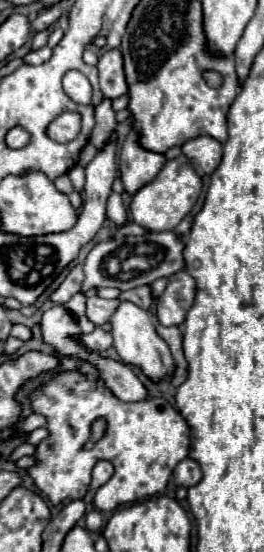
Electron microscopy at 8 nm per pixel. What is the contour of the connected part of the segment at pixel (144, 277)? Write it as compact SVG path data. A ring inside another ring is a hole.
M162 231L162 233L146 233L142 237L122 237L122 239L108 239L98 243L84 263L84 285L82 289L66 303L66 309L78 319L83 333L90 333L95 329L94 324L86 316L86 291L90 287L118 287L120 291L128 291L140 285L150 285L152 281L160 277L170 277L184 269L184 257L182 257L184 241L174 231Z

